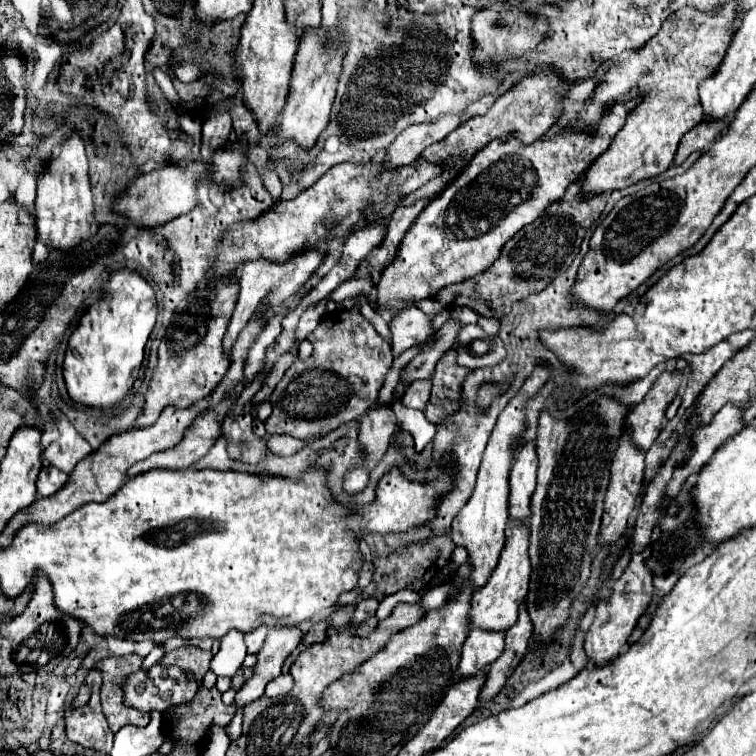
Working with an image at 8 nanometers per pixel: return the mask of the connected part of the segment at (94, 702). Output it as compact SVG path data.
M91 669L85 677L85 685L91 689L91 699L85 707L73 707L65 711L65 731L73 743L79 743L85 749L95 749L109 753L113 745L113 731L107 725L107 719L101 711L99 689L101 689L101 671Z

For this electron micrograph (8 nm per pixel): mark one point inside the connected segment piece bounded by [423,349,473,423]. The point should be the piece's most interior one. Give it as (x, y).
(448, 378)

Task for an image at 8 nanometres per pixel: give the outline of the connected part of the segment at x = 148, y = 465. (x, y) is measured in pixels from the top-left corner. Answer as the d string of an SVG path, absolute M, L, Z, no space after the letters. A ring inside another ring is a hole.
M229 397L229 401L219 403L215 409L205 411L205 415L197 417L197 421L189 427L189 431L177 447L153 453L153 457L137 463L133 469L129 469L129 473L139 475L151 469L187 469L191 463L203 457L209 451L209 447L221 437L221 421L229 413L231 403L233 397Z

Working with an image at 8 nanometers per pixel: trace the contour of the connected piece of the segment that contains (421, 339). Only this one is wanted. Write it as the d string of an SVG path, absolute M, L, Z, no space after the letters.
M417 307L395 313L389 323L389 329L393 333L393 341L391 341L393 353L399 355L405 349L419 345L419 343L425 343L431 335L435 335L431 321L433 321L433 317L425 315Z

